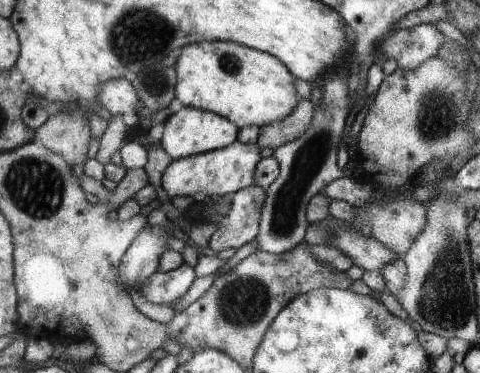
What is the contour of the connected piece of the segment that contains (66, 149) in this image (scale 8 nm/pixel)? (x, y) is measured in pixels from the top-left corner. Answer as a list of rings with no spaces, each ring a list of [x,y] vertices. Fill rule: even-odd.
[[[65,113],[51,115],[41,128],[36,130],[35,141],[44,144],[50,151],[64,156],[71,165],[86,163],[88,149],[92,145],[90,113]]]

